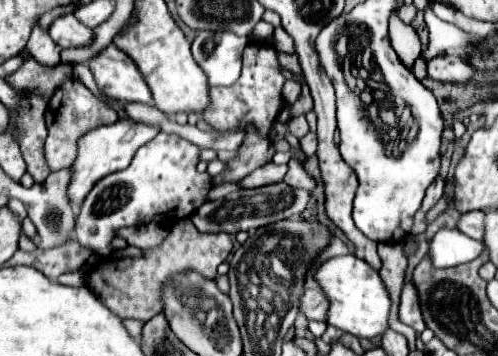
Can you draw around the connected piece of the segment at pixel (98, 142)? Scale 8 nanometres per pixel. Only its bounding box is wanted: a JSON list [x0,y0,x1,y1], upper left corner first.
[69,118,161,212]

